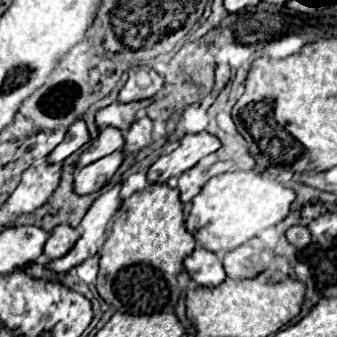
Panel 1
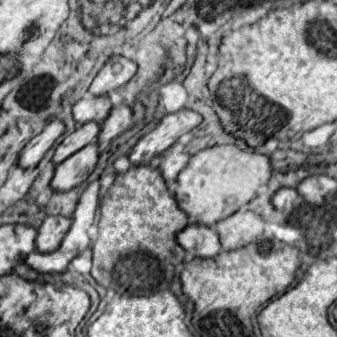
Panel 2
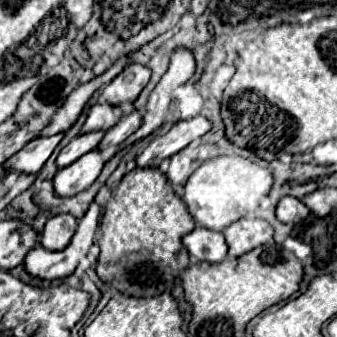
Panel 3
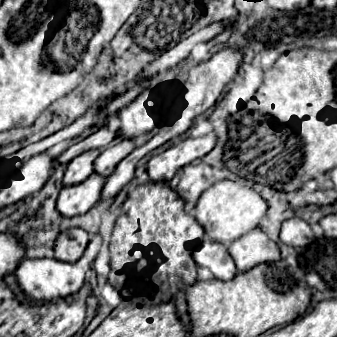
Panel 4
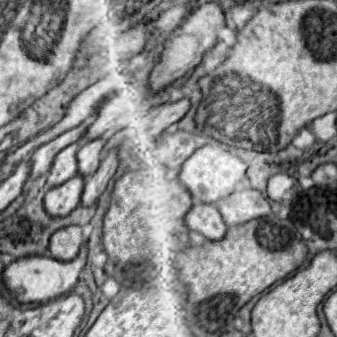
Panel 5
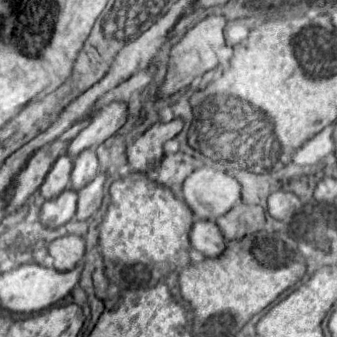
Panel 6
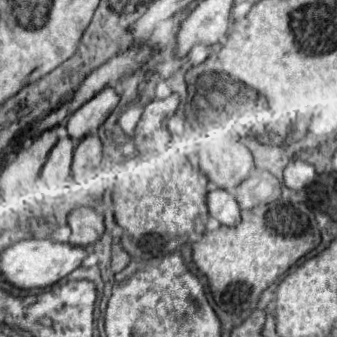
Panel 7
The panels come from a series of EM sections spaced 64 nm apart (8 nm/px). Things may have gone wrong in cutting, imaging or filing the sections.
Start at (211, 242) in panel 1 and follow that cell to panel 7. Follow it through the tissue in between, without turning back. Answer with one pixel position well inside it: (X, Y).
(225, 163)

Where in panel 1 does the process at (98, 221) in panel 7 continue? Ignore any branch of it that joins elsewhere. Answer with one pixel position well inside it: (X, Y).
(60, 243)

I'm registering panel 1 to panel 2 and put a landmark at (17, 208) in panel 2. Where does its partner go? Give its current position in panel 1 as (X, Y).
(29, 213)

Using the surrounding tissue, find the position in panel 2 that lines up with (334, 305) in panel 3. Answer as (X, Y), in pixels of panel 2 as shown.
(332, 290)

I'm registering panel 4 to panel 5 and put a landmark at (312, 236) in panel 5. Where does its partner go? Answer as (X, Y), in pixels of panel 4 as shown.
(318, 282)

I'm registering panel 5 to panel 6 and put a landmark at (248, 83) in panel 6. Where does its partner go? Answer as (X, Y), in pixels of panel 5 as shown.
(250, 64)

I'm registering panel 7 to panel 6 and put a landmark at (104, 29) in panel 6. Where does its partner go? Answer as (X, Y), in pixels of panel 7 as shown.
(105, 6)

